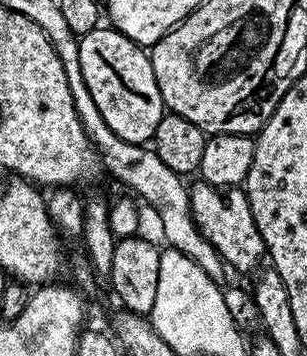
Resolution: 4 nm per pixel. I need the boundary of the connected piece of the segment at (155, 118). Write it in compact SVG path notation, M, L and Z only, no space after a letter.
M98 26L82 35L78 39L78 50L83 81L107 126L121 140L132 144L152 141L155 126L159 126L161 117L166 115L167 107L150 53L112 26Z

